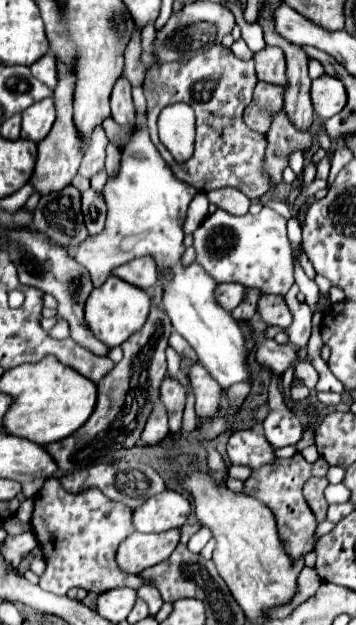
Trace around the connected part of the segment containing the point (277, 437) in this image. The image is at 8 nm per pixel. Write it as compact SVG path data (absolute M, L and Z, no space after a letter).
M271 373L270 378L268 404L271 412L263 422L265 438L271 442L273 448L295 446L303 438L303 426L297 416L287 408L284 397L279 392L277 383L282 374Z

